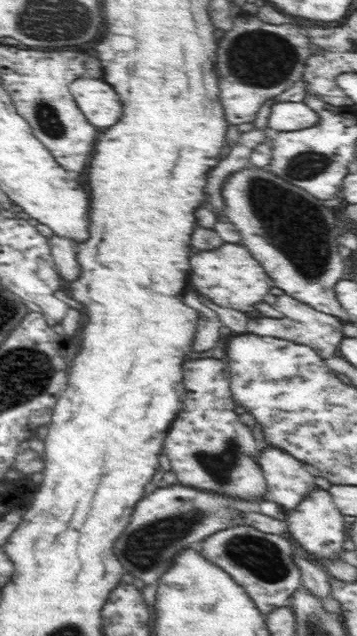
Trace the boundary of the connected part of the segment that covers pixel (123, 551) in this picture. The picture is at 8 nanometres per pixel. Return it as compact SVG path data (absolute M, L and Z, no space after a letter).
M179 482L174 486L158 488L134 506L130 524L114 541L114 555L126 573L146 585L157 584L176 554L198 545L215 532L242 525L244 510L254 508L256 506L251 502L200 491Z

